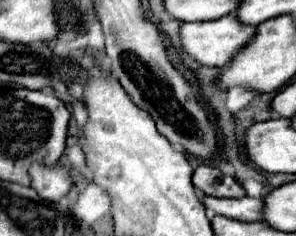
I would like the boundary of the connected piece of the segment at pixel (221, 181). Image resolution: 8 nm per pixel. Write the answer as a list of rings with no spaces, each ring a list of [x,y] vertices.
[[[198,166],[194,170],[192,182],[206,196],[216,196],[216,198],[244,198],[246,196],[246,190],[236,178],[224,176],[214,166]]]

